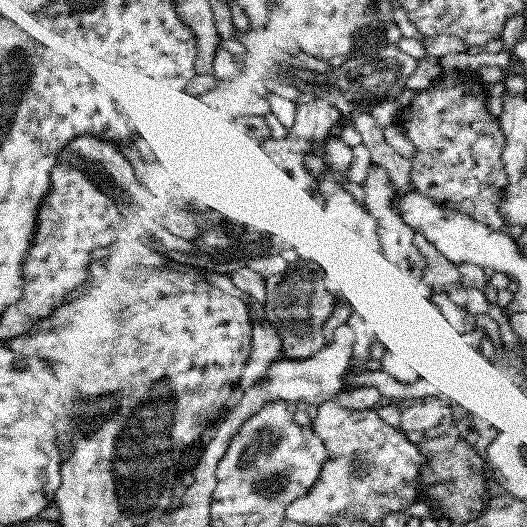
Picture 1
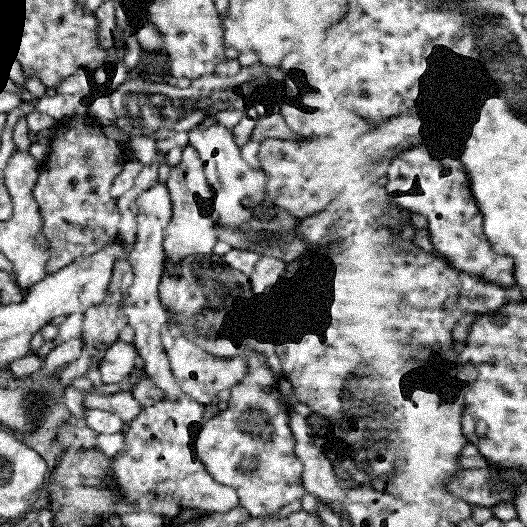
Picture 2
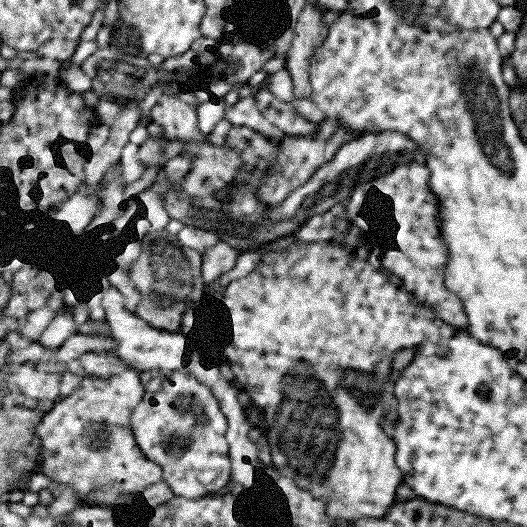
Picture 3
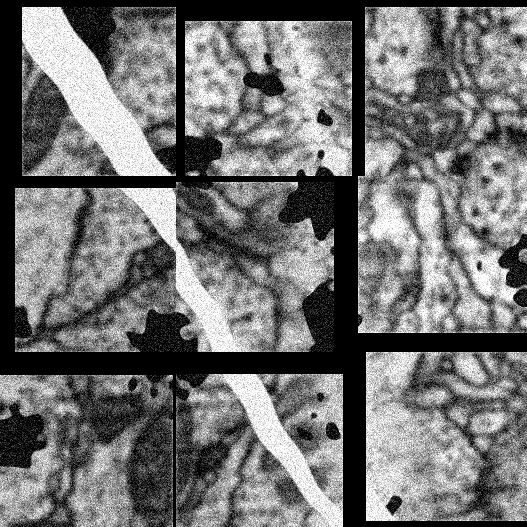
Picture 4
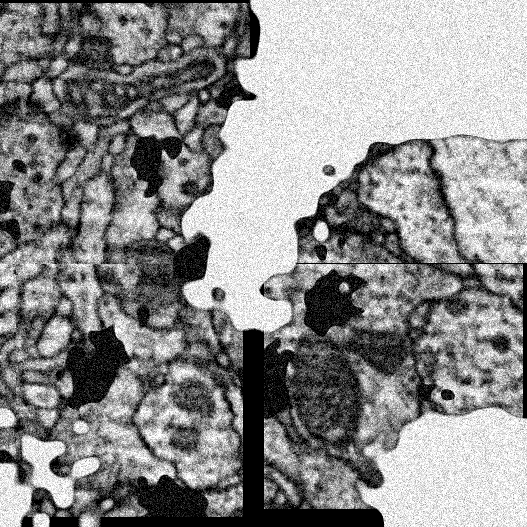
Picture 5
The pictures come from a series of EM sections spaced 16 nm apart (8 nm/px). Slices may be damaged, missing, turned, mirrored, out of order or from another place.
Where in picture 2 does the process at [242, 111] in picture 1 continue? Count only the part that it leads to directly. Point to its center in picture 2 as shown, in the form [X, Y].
[271, 126]

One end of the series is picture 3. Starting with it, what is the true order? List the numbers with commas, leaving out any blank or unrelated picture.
3, 1, 4, 5, 2

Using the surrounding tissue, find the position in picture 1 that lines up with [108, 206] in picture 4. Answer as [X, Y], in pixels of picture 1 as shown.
[68, 197]

